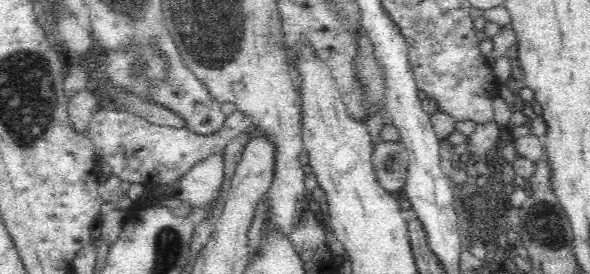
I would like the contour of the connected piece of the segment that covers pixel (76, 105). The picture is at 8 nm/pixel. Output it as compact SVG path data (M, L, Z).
M93 89L76 91L67 100L67 111L74 131L86 132L89 128L90 119L99 108L98 95Z

